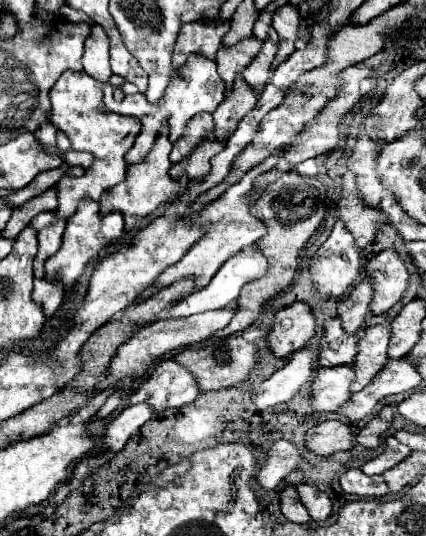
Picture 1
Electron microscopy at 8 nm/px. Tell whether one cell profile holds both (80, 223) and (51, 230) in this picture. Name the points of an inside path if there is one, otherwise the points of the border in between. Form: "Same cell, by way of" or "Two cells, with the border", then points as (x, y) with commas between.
Two cells, with the border (45, 278), (47, 275), (45, 262), (51, 256), (54, 256), (54, 253), (57, 253), (60, 245), (62, 245), (62, 237), (67, 220)

